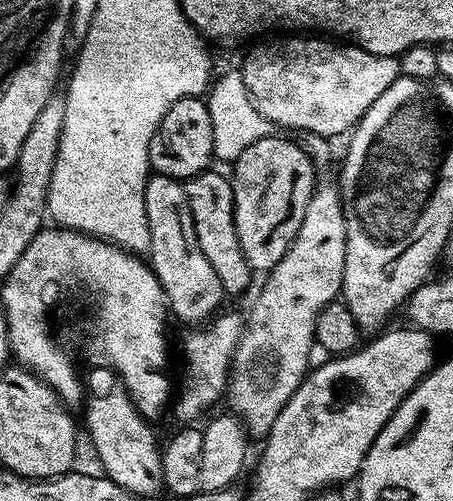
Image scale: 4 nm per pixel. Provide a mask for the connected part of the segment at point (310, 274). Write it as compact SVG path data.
M320 182L315 188L313 197L309 201L309 209L305 209L305 221L301 221L301 229L297 229L297 237L293 237L293 241L289 245L289 249L285 253L285 257L281 257L281 261L277 261L277 265L273 265L271 271L266 272L263 288L259 291L259 296L255 299L255 304L251 307L251 312L246 312L245 322L243 324L243 335L239 339L239 344L235 350L235 355L231 359L231 370L227 381L227 390L225 392L225 403L228 403L230 414L238 417L248 436L266 437L273 429L273 421L277 421L277 413L281 413L281 409L285 409L285 405L289 401L289 397L293 397L293 393L300 385L303 384L309 370L309 351L315 341L315 326L317 325L317 317L321 313L321 309L325 309L325 305L336 302L340 298L343 289L343 274L345 273L345 245L347 238L345 237L345 213L343 212L343 197L339 194L338 186L334 182Z

